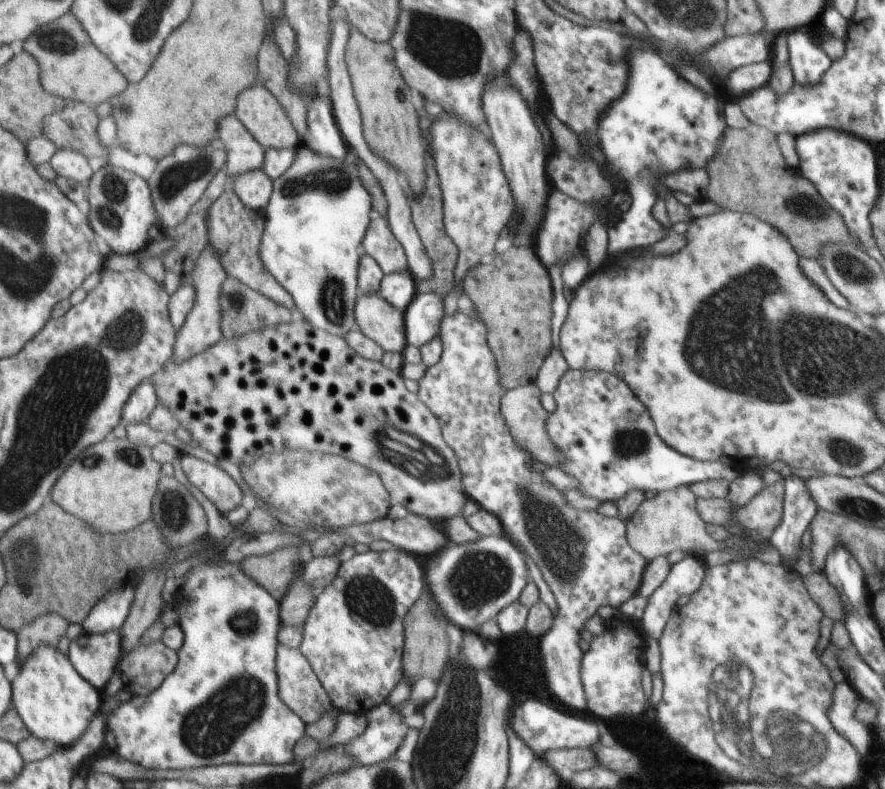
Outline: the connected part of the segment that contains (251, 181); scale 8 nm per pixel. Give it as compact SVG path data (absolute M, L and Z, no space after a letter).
M262 168L231 178L231 186L254 209L266 211L275 189L273 178Z

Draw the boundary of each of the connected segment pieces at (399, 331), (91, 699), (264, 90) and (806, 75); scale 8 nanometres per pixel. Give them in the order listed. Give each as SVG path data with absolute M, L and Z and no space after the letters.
M358 292L356 322L358 329L379 343L385 352L402 354L406 344L404 318L382 295Z
M48 643L41 644L24 662L13 682L15 706L34 736L54 739L59 748L78 744L87 733L90 722L102 710L104 698L75 667L69 655Z
M258 81L256 86L243 90L239 96L236 113L252 134L266 149L295 149L303 143L302 134L291 119L281 100L264 84Z
M799 30L787 36L790 68L796 84L816 84L830 68L830 58L812 42L812 36Z

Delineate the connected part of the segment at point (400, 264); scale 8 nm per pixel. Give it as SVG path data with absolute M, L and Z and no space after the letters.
M384 217L371 221L363 240L365 254L380 265L384 274L408 270L404 249L392 234L389 222Z

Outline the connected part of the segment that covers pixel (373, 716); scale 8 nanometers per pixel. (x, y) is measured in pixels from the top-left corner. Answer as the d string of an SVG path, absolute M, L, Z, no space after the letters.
M390 703L376 706L366 715L366 730L344 747L346 753L355 756L358 765L371 765L394 756L408 734L405 715Z

